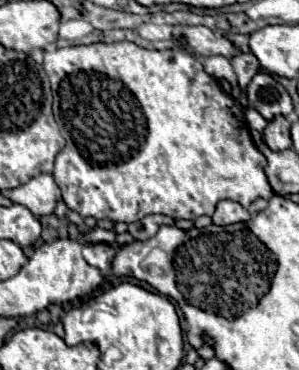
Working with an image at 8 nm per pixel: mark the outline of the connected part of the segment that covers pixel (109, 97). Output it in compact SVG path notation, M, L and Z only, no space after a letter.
M120 41L120 43L92 43L92 45L78 45L78 47L64 47L64 49L46 49L44 51L44 71L50 79L52 85L52 95L54 95L54 115L56 123L60 127L60 133L66 139L64 149L56 157L54 165L54 181L62 191L62 199L68 205L68 209L80 213L82 217L94 217L94 219L110 219L110 221L124 221L124 223L134 223L144 219L146 215L160 213L168 215L172 219L190 219L194 221L200 215L212 215L218 201L230 199L240 203L242 207L248 207L254 199L270 199L274 195L266 175L266 159L254 145L250 137L248 123L244 119L242 107L234 101L232 95L224 93L218 85L218 81L208 75L202 67L202 63L188 51L180 49L166 49L166 51L148 51L142 49L130 41Z

